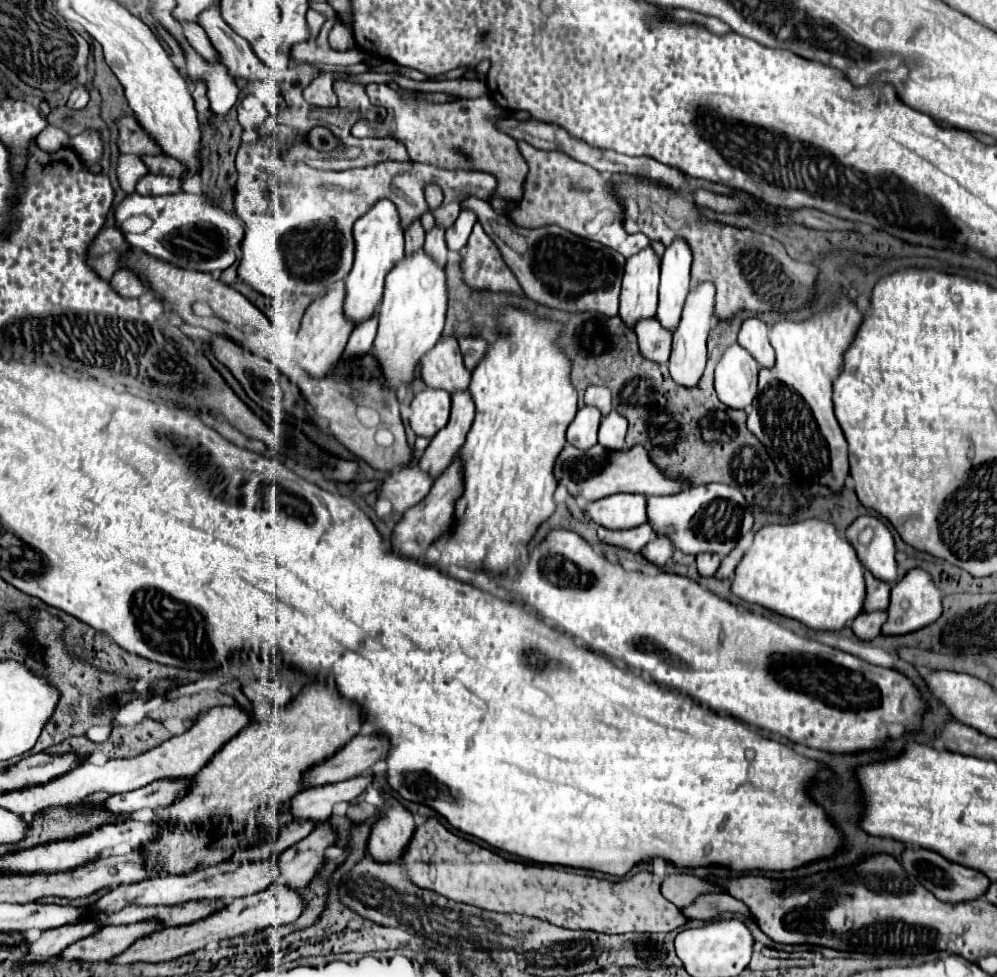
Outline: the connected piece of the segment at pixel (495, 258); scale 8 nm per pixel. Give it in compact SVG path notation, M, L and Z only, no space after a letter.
M476 223L466 245L464 261L464 281L474 289L490 289L490 291L512 291L524 295L516 277L510 273L496 245L484 233L482 225Z

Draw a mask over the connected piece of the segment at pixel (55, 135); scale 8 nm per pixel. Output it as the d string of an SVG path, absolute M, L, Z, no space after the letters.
M48 125L40 135L38 135L38 145L40 149L46 149L46 151L56 151L60 147L70 147L70 137L68 133L64 133L60 127L54 127L54 125Z

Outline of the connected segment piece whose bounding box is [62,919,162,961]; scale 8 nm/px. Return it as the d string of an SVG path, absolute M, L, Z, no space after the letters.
M156 919L138 921L134 925L108 925L98 933L76 941L68 949L62 951L62 957L78 959L78 961L108 961L118 953L124 953L134 941L162 929L162 923Z

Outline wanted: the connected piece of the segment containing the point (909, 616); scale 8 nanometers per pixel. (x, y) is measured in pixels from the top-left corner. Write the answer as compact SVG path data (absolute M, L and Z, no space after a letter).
M912 569L900 579L890 593L890 607L888 607L888 621L882 627L884 635L904 635L918 631L930 623L934 623L942 615L942 591L936 587L932 575L924 569Z

